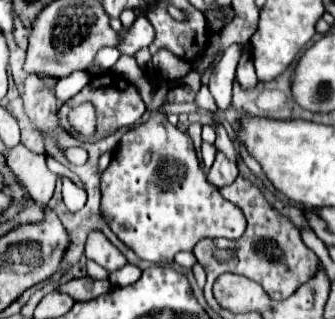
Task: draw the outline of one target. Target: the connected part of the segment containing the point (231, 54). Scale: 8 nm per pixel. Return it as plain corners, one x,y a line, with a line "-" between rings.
240,44
228,46
226,52
220,56
220,60
212,68
212,78
208,88
220,110
228,110
232,106
232,82
238,60
240,60
240,50
242,50

